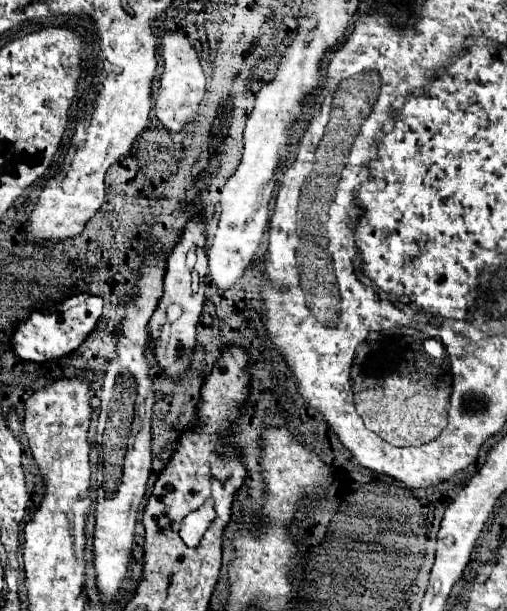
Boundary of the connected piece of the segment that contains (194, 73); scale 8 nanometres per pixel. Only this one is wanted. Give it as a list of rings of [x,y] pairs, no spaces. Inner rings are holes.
[[[163,31],[161,33],[161,57],[165,69],[159,77],[159,91],[155,97],[155,113],[163,127],[171,133],[179,133],[189,122],[190,118],[197,115],[197,110],[203,95],[205,95],[205,73],[199,65],[197,53],[191,43],[179,31]]]

